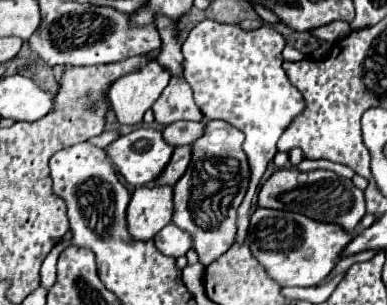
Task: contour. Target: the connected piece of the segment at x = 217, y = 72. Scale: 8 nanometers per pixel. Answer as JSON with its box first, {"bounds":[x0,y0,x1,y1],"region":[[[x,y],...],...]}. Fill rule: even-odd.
{"bounds":[182,19,306,243],"region":[[[210,19],[198,23],[182,43],[184,79],[190,83],[200,111],[212,119],[228,121],[246,135],[242,149],[250,165],[250,185],[238,211],[238,231],[234,243],[244,243],[246,239],[252,197],[260,187],[268,161],[276,155],[280,135],[306,107],[304,97],[282,71],[284,45],[284,37],[270,27],[242,31],[238,25],[224,25]]]}

